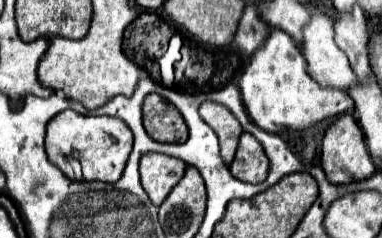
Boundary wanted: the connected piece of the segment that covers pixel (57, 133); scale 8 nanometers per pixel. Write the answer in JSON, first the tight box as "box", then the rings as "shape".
{"box":[45,110,133,182],"shape":[[[65,110],[57,114],[47,126],[45,148],[49,160],[69,178],[75,180],[75,172],[71,168],[71,160],[79,160],[83,168],[81,180],[101,180],[101,182],[117,182],[125,170],[127,158],[133,148],[133,134],[129,126],[111,116],[85,116],[75,110]]]}

